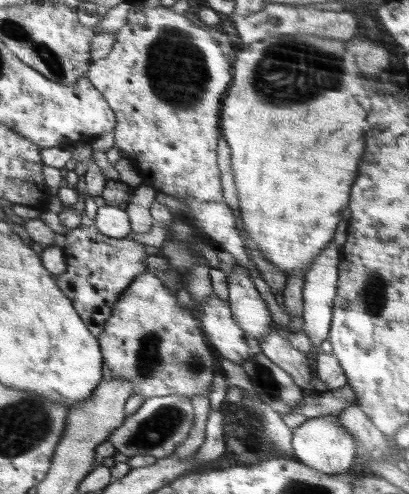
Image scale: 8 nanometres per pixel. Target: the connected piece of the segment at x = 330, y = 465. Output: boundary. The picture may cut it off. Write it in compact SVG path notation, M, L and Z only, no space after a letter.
M336 415L309 418L293 430L291 446L297 460L326 474L348 472L355 466L358 454L355 438L336 421Z

